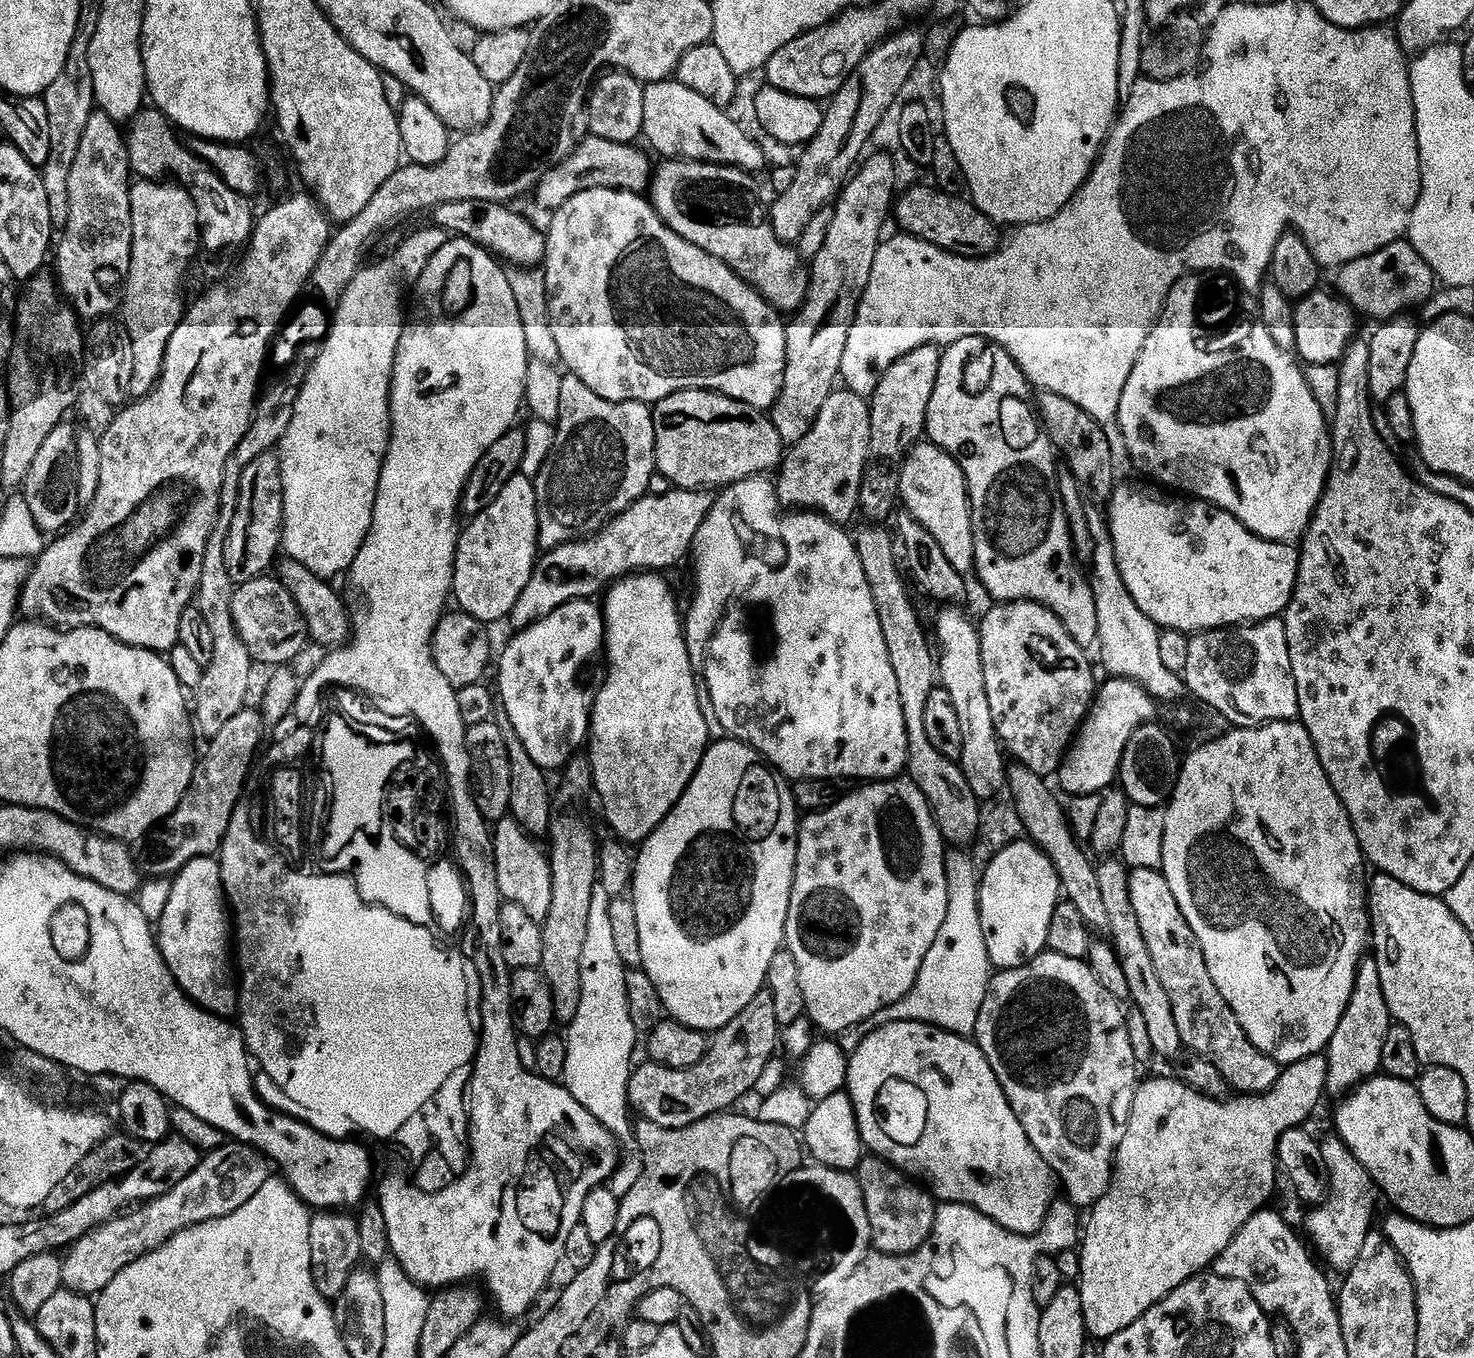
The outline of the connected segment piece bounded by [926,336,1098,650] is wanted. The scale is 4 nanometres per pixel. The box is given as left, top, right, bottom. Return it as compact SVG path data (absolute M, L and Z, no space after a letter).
M975 336L974 338L962 338L958 342L947 345L943 349L940 365L938 366L938 382L934 382L934 398L930 398L928 407L928 426L926 436L933 444L937 444L941 450L950 453L958 462L962 474L968 483L968 503L972 510L972 529L974 530L974 542L976 543L976 566L974 576L980 579L980 584L993 596L996 602L1015 602L1017 600L1030 600L1034 604L1041 604L1051 610L1054 615L1066 626L1068 636L1078 642L1078 646L1085 650L1092 650L1097 647L1098 638L1098 610L1094 610L1094 590L1092 581L1080 567L1081 561L1076 555L1076 550L1072 546L1072 535L1070 526L1066 518L1064 503L1060 497L1060 487L1058 486L1058 467L1056 459L1058 453L1052 439L1042 427L1039 411L1034 407L1034 388L1029 384L1027 376L1010 358L1010 354L1002 346L992 343L991 340Z

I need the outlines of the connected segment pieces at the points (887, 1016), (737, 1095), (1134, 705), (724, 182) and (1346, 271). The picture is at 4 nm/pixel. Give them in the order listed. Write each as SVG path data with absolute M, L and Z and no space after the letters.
M952 850L944 857L946 898L948 899L946 922L942 922L942 930L938 930L938 938L934 938L934 946L930 946L929 952L926 953L926 962L922 962L922 970L918 970L918 978L914 982L910 994L906 994L906 998L894 1002L894 1006L890 1006L886 1010L878 1010L878 1014L874 1014L874 1018L866 1018L866 1022L858 1022L858 1026L850 1026L846 1030L839 1032L838 1040L840 1040L840 1045L830 1041L833 1040L830 1038L815 1041L811 1046L811 1050L801 1059L800 1064L802 1066L798 1084L801 1091L807 1093L810 1100L814 1102L825 1100L832 1094L843 1091L847 1087L848 1054L858 1050L858 1046L862 1046L864 1039L870 1034L874 1034L874 1030L878 1030L882 1026L902 1022L903 1020L913 1020L923 1024L932 1024L935 1028L943 1028L945 1032L953 1032L959 1036L971 1037L975 1033L978 1026L978 1014L982 1010L982 1002L986 1002L988 983L992 981L994 969L988 960L986 938L982 934L982 918L980 917L981 873L978 868L976 872L975 862L964 852L967 851Z
M767 990L754 994L746 1010L711 1037L709 1050L698 1066L670 1070L651 1062L639 1065L628 1083L627 1103L637 1117L663 1128L685 1128L708 1116L727 1113L753 1091L762 1070L777 1055L781 1036L782 1026L774 1018L774 994Z
M1115 678L1105 681L1105 684L1103 681L1099 685L1096 699L1092 701L1092 708L1060 764L1059 791L1065 797L1092 796L1095 792L1103 793L1111 789L1117 783L1120 763L1126 754L1130 738L1145 724L1151 724L1157 719L1158 701L1141 684L1135 684L1133 680Z
M668 158L661 164L664 165L661 168L659 165L650 177L650 203L662 223L674 230L674 234L686 238L686 242L726 262L730 270L734 270L750 287L755 288L777 312L799 312L808 296L809 269L805 261L800 259L799 251L795 247L782 244L774 234L769 209L765 205L763 208L759 198L752 193L753 177L738 168L726 168L722 164L701 164L679 158Z
M1407 239L1396 240L1381 252L1354 258L1354 262L1339 269L1337 276L1340 276L1336 284L1340 287L1338 292L1342 299L1361 317L1369 316L1375 322L1395 320L1411 313L1408 312L1411 308L1419 309L1432 299L1438 289L1432 267Z

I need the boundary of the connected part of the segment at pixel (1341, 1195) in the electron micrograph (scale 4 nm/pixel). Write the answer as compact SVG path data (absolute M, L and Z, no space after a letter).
M1332 1134L1329 1136L1320 1143L1323 1160L1328 1162L1329 1190L1323 1203L1309 1211L1306 1228L1317 1248L1315 1251L1320 1252L1325 1260L1323 1263L1339 1274L1347 1274L1357 1264L1366 1238L1372 1231L1370 1197L1376 1194L1376 1187L1372 1176L1343 1140Z

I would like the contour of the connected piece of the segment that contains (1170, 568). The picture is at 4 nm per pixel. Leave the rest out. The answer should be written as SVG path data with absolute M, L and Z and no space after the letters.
M1121 483L1106 505L1108 525L1112 531L1114 550L1118 558L1118 570L1122 570L1122 582L1126 582L1126 590L1130 590L1134 602L1138 602L1138 610L1142 610L1142 614L1149 616L1161 629L1195 634L1209 632L1212 628L1234 628L1241 624L1254 624L1257 620L1274 620L1288 609L1300 573L1300 553L1292 544L1275 544L1273 540L1255 536L1246 526L1242 526L1242 522L1238 522L1221 508L1209 507L1203 502L1189 502L1184 498L1180 498L1180 501L1171 500L1170 497L1163 496L1168 494L1159 487L1148 487L1152 488L1143 488L1140 484Z

